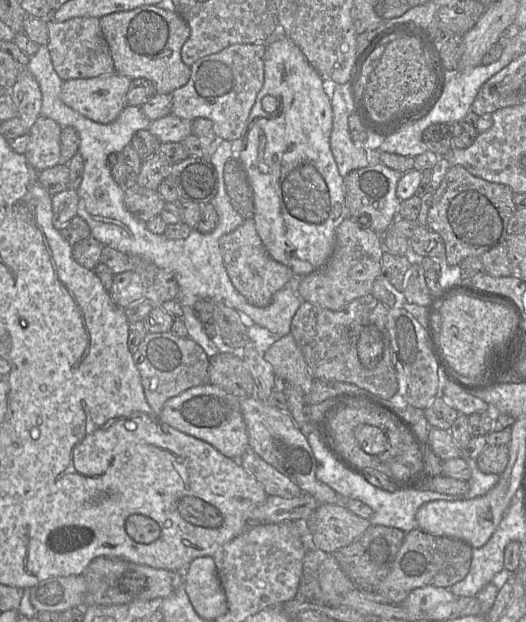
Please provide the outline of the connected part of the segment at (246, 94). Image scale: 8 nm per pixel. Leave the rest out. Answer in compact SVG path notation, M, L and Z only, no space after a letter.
M267 43L233 44L218 53L198 59L190 67L190 78L186 85L171 93L171 114L190 122L207 118L213 122L218 138L227 141L240 139L264 83L266 46Z

